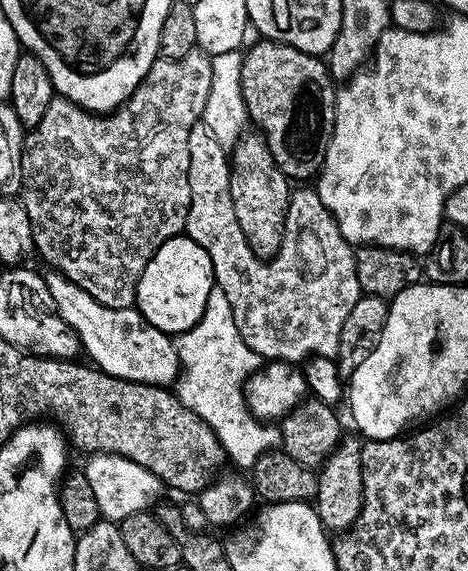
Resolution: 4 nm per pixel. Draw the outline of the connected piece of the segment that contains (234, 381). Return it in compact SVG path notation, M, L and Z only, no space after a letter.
M218 287L212 289L209 303L205 307L205 315L192 329L178 334L174 342L181 366L181 380L178 382L179 390L177 389L179 402L189 407L189 411L198 415L215 432L226 460L240 465L235 466L240 470L250 471L257 463L257 459L261 459L261 455L278 450L283 444L278 424L260 421L247 410L247 404L243 402L243 385L259 368L261 358L247 346L245 339L241 339L241 331L237 331L233 323L233 311L229 307L229 299L225 299L225 291L221 291Z

